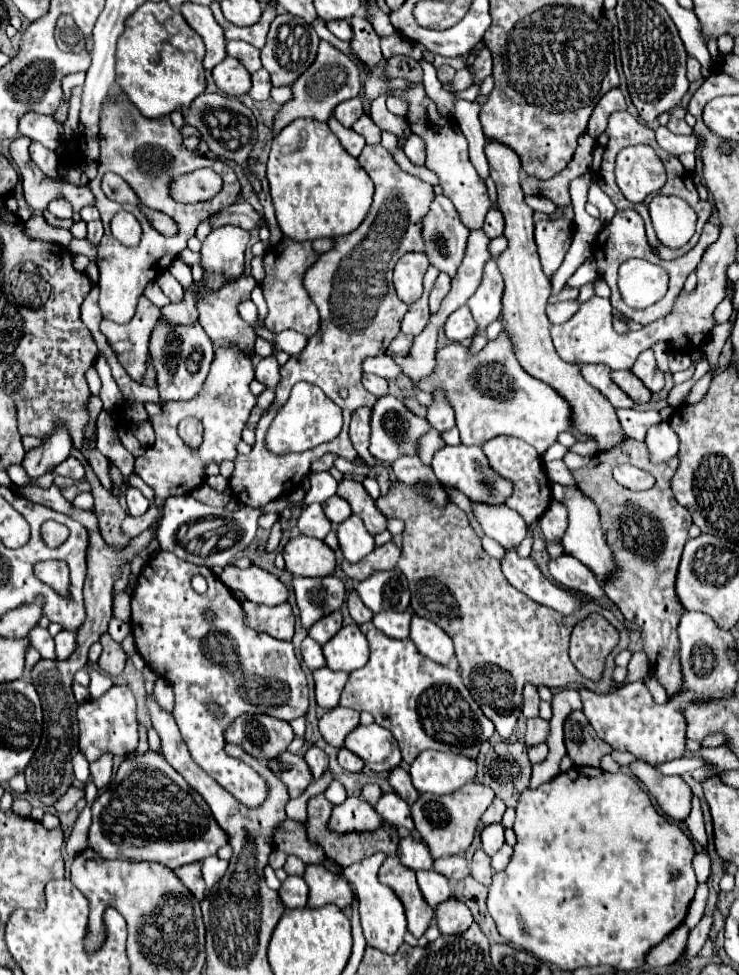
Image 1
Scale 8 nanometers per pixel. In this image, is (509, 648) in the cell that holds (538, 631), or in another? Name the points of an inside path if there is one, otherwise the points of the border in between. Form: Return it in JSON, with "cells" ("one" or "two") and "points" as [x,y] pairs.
{"cells":"one","points":[[524,637]]}

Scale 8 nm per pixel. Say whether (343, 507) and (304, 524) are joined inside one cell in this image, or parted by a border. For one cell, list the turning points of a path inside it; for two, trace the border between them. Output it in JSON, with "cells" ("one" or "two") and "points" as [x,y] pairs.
{"cells":"two","points":[[322,504],[325,515],[331,520],[332,526],[334,528]]}

